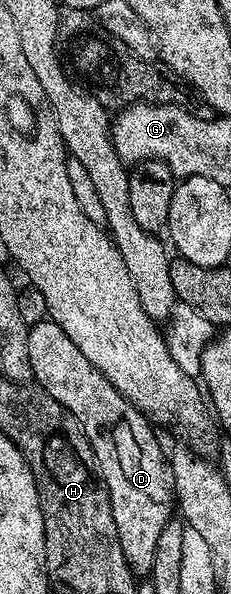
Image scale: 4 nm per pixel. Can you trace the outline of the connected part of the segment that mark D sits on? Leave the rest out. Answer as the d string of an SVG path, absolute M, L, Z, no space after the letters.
M45 318L29 327L28 345L32 380L44 388L50 398L62 402L62 406L66 406L66 410L74 414L74 418L83 428L84 437L92 448L98 475L110 494L110 506L114 514L114 526L118 526L118 542L122 542L122 554L126 554L126 562L133 574L140 578L147 577L154 566L154 550L158 547L162 526L173 519L176 504L172 465L152 433L153 425L143 412L138 411L125 396L118 394L114 386L110 386L108 379L95 366L86 362L82 350L78 350L78 346L74 346L74 342L66 338L66 330L58 327L52 319Z

